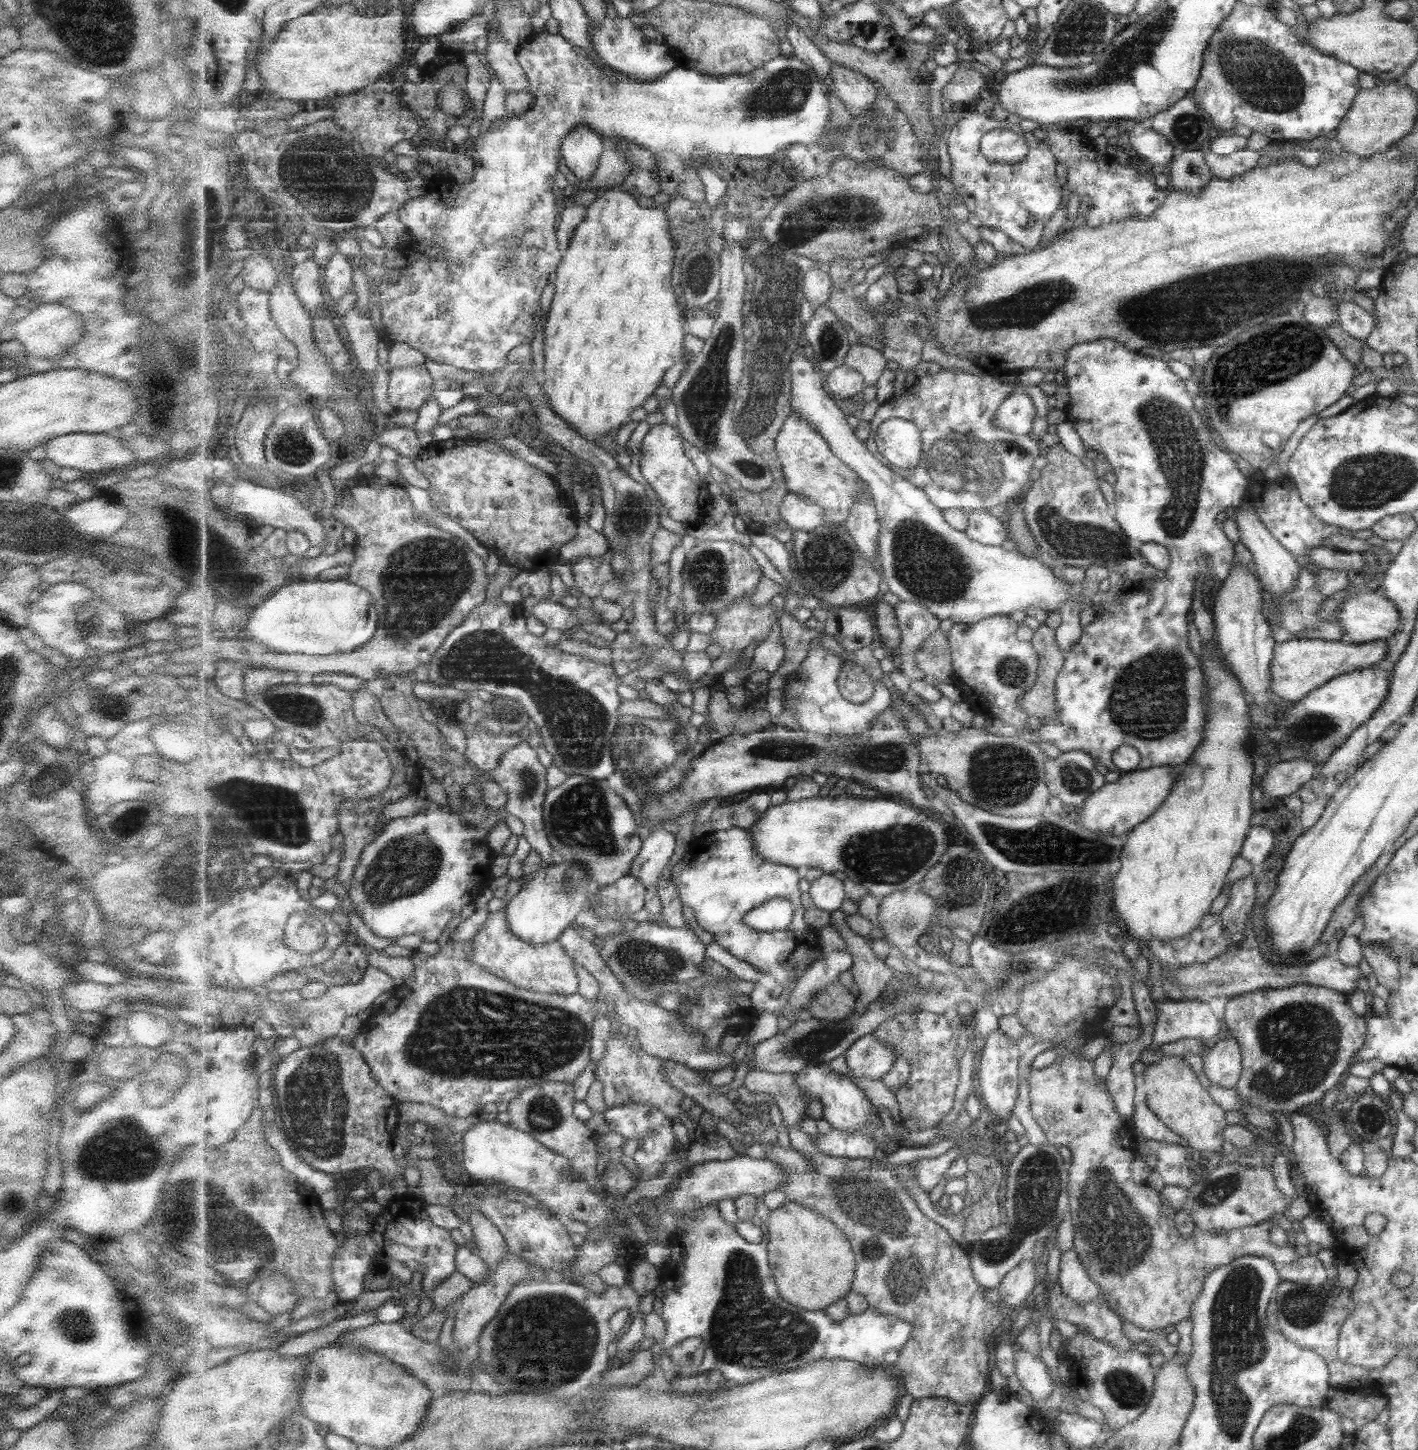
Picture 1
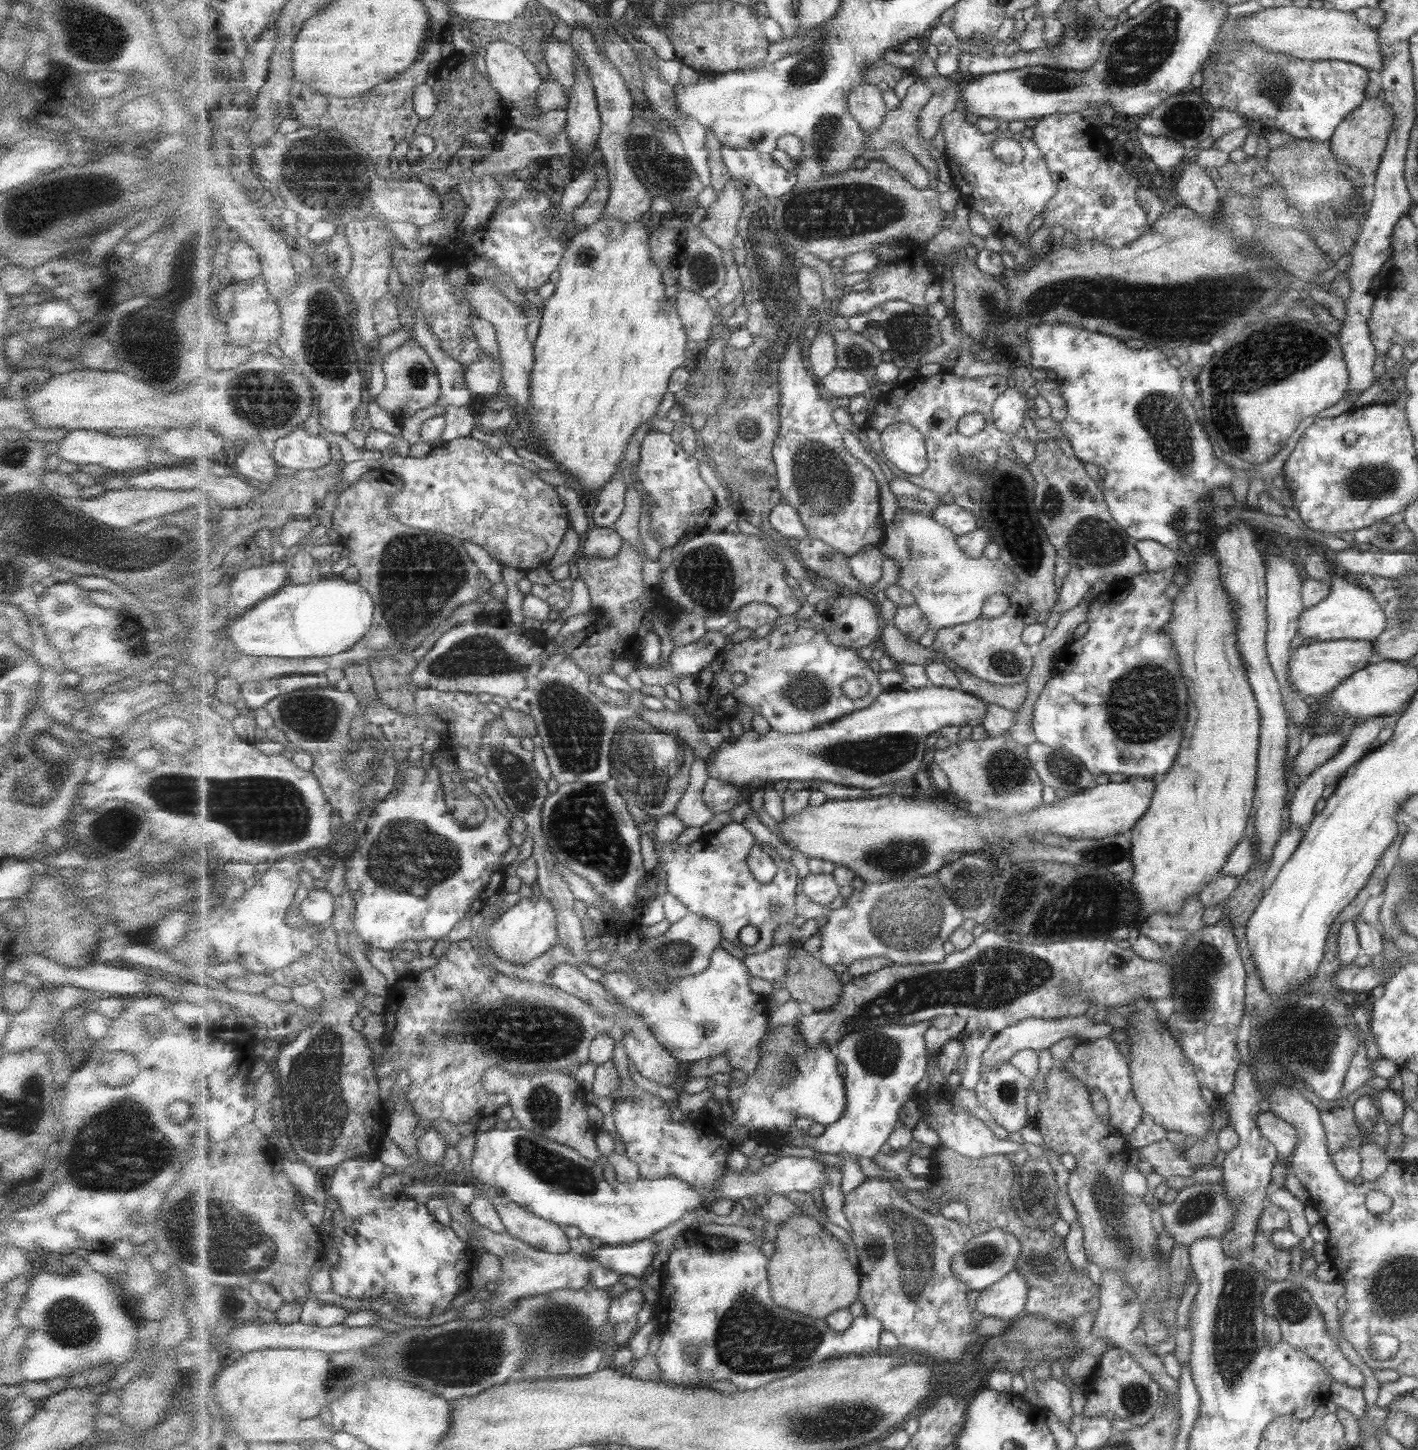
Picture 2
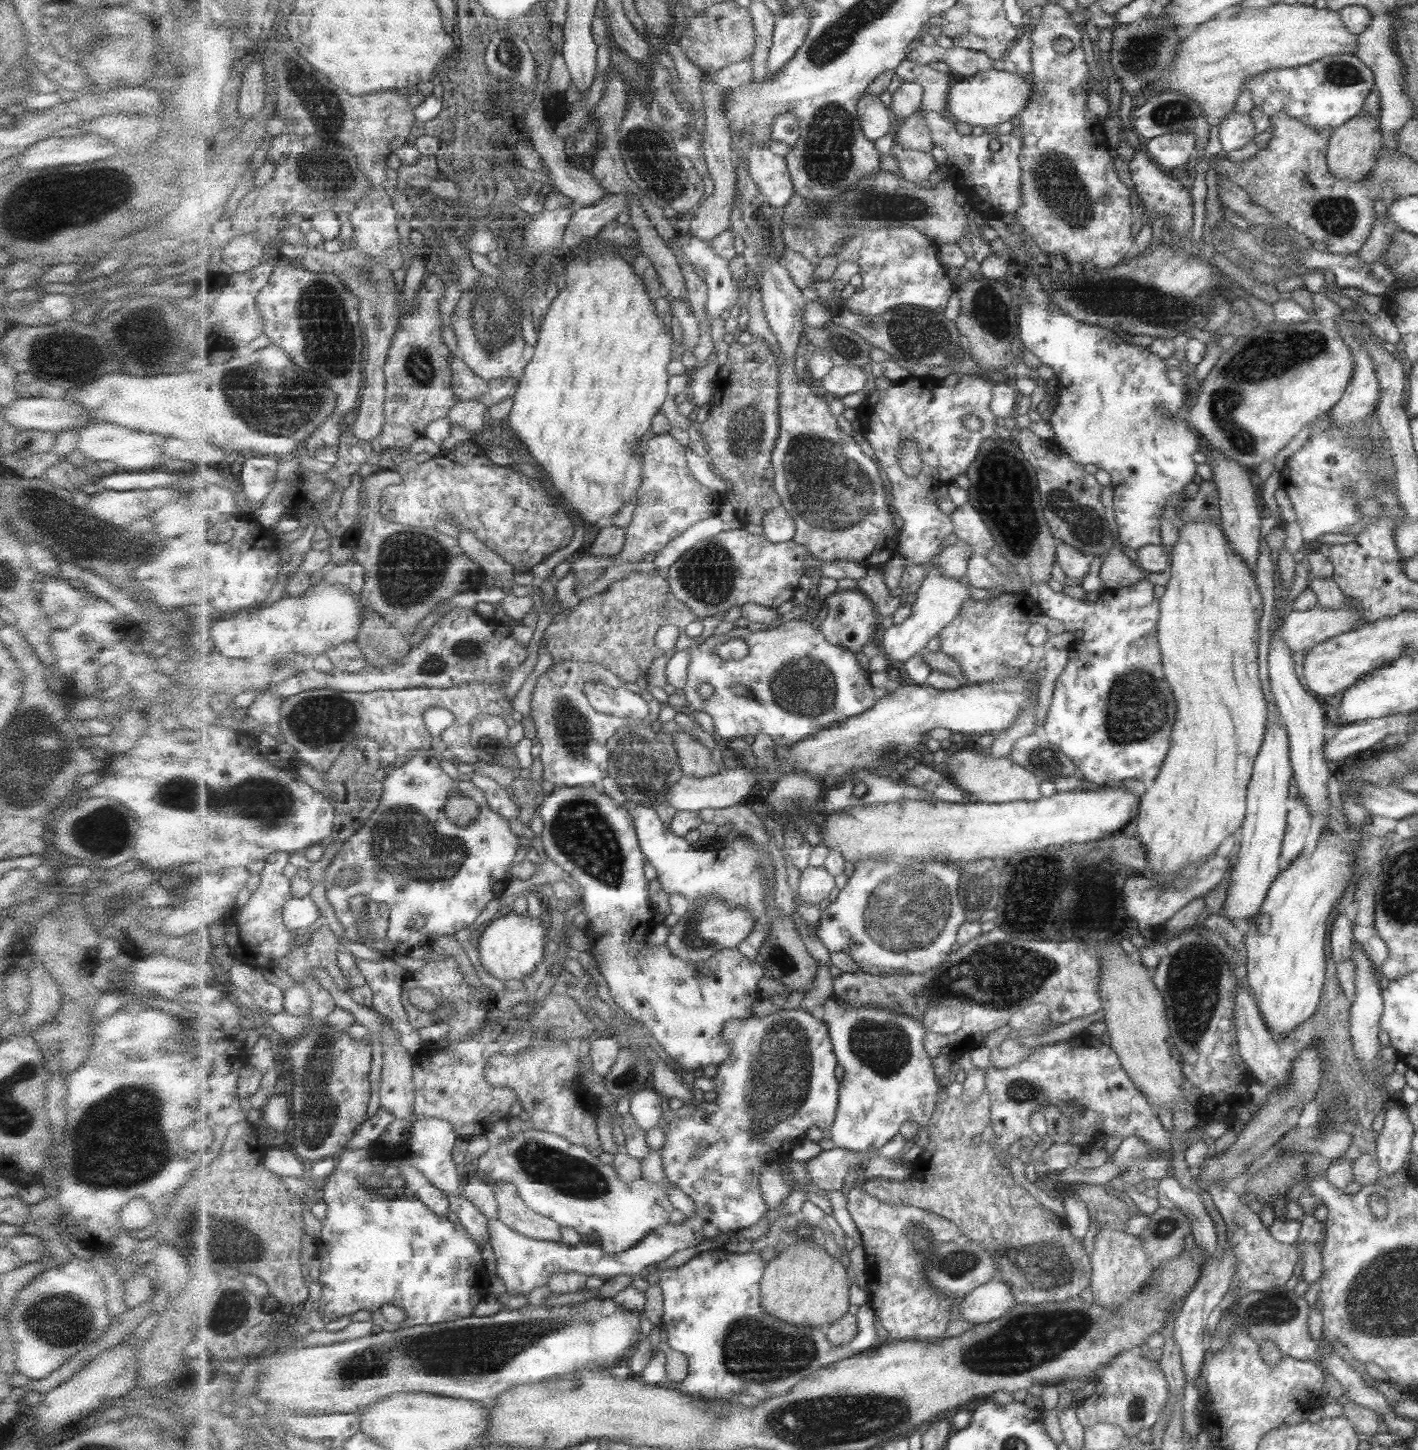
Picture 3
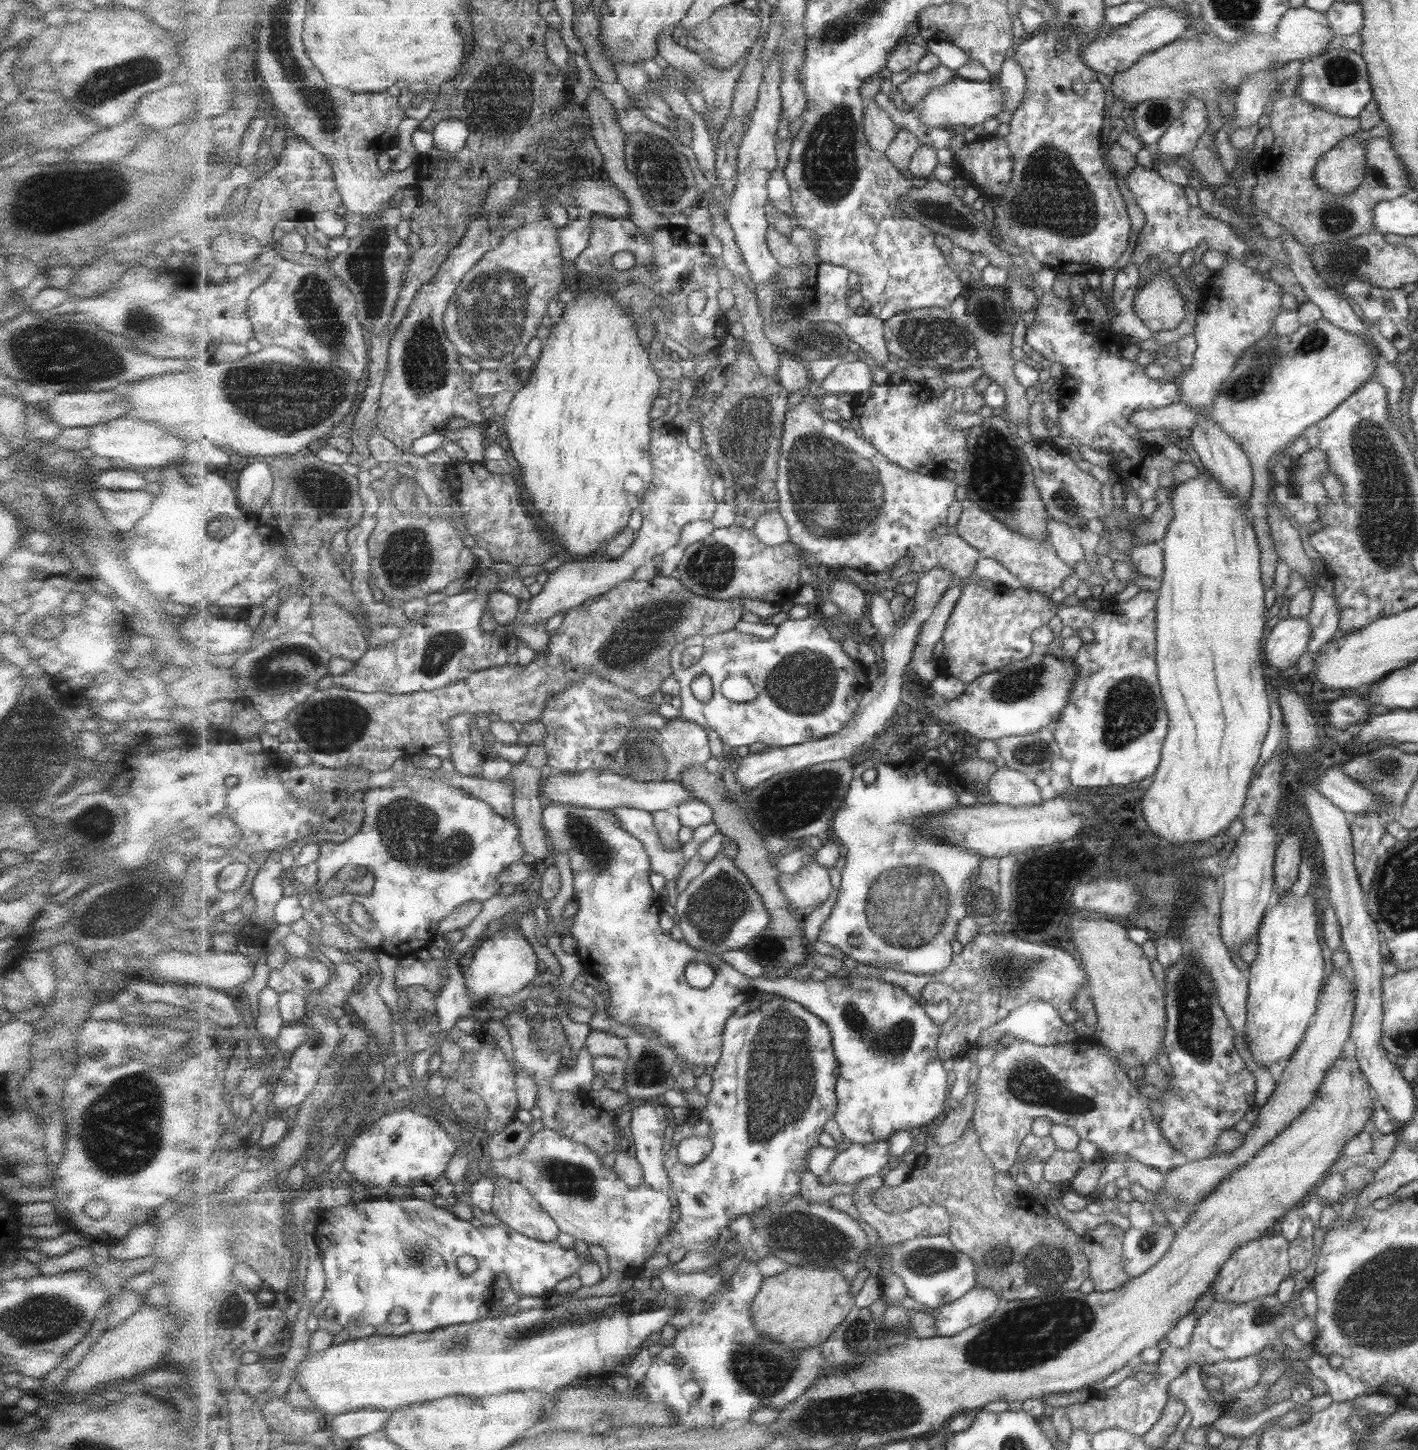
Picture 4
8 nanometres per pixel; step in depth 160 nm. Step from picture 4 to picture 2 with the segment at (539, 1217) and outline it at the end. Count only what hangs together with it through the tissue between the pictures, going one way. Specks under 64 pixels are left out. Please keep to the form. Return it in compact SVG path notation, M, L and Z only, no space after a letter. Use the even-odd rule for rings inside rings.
M501 1191L492 1195L492 1201L508 1234L523 1239L539 1250L557 1254L569 1252L570 1238L564 1227L549 1222L549 1219L539 1218L539 1215L512 1201Z

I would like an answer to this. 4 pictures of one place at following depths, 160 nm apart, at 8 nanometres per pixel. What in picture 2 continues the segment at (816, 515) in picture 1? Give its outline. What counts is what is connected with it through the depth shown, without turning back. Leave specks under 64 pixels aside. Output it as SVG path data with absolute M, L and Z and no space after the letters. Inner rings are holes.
M783 502L770 514L771 526L783 536L783 541L800 541L808 536L806 524L800 519L795 507Z

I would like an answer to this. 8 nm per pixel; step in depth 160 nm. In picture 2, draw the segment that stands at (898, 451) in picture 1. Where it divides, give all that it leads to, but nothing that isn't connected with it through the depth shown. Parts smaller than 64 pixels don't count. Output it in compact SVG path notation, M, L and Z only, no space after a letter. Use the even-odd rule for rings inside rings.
M895 423L885 429L881 442L886 458L904 473L919 476L928 467L925 436L909 423Z

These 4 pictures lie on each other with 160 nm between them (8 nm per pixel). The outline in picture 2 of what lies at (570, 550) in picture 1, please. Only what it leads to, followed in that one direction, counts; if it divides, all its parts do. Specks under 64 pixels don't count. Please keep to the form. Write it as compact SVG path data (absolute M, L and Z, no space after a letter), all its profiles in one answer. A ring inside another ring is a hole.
M594 526L581 540L580 554L589 557L615 558L620 553L624 541L615 529Z

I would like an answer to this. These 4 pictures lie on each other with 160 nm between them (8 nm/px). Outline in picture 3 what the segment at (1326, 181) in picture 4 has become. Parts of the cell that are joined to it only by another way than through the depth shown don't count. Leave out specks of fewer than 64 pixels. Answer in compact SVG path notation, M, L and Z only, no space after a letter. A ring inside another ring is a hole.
M1357 113L1348 122L1344 122L1332 129L1325 152L1328 173L1333 178L1341 181L1363 181L1377 164L1382 150L1380 142L1380 128L1377 120L1368 114Z

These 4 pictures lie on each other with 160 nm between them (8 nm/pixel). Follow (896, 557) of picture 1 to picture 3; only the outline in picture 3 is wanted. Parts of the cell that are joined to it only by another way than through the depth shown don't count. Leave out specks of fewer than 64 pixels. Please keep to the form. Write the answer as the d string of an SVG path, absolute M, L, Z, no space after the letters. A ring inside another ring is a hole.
M937 564L932 565L929 574L919 586L916 596L917 599L912 604L912 616L904 623L891 625L883 635L882 649L891 662L891 670L895 676L891 678L891 684L886 686L886 693L894 692L899 687L902 677L900 670L903 665L911 658L926 652L927 644L958 617L962 612L962 606L971 597L967 586L961 584L956 578L945 578Z

